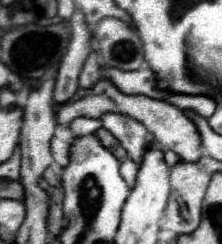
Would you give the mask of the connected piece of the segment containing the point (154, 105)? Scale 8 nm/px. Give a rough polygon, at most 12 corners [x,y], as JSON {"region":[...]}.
{"region":[[109,78],[57,106],[57,122],[107,112],[139,120],[181,160],[201,158],[201,138],[183,110],[123,94]]}

